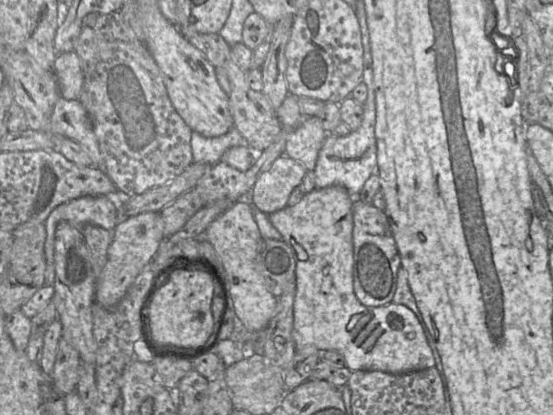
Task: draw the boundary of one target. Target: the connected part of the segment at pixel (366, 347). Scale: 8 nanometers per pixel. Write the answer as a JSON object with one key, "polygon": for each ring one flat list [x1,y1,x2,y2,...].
{"polygon":[[342,186,315,188,297,204,268,214,269,221,281,234,282,240,291,247,296,259,292,332,296,351,306,346,313,346,322,352,337,351,343,355,345,366,352,372,381,371,402,375,433,368,435,367,433,350,413,311,395,303,366,307,354,293,352,206,355,197]]}

